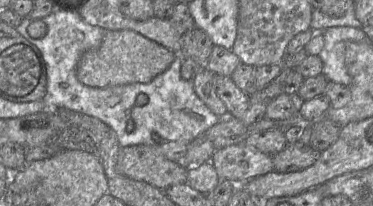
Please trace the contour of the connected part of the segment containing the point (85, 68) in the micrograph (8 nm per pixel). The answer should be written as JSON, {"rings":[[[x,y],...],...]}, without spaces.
{"rings":[[[132,30],[107,31],[99,47],[83,54],[77,66],[78,80],[89,87],[148,83],[163,73],[176,53]]]}

